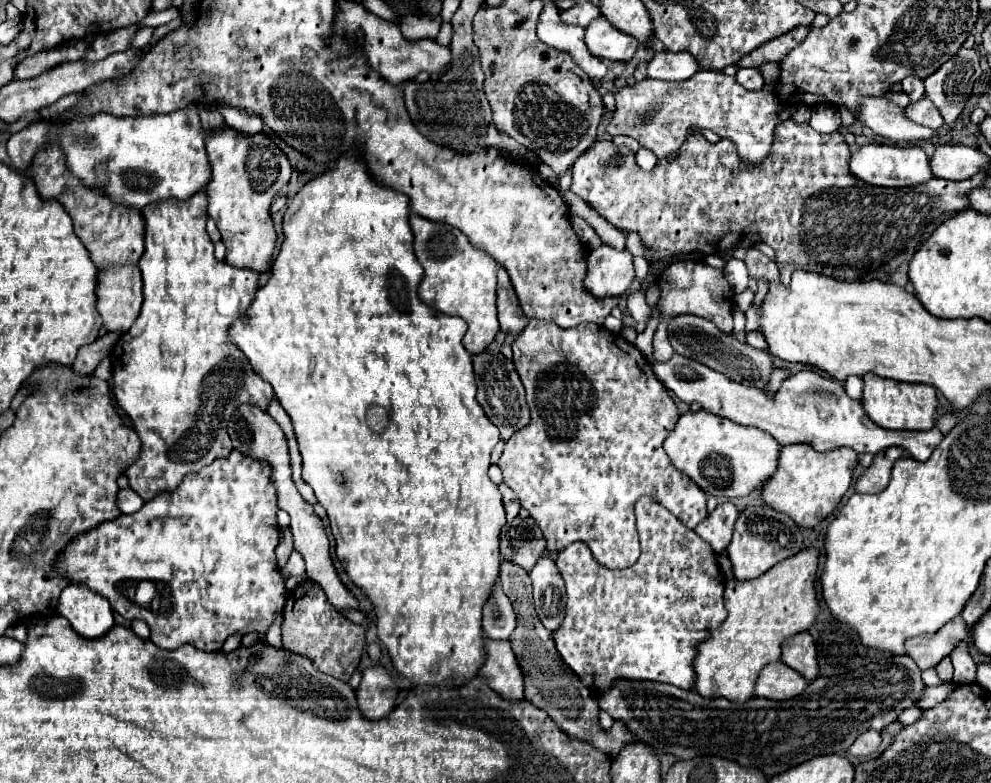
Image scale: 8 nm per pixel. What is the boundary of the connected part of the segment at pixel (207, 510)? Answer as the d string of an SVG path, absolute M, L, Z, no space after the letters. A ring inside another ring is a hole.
M231 450L231 454L227 458L219 458L219 460L213 460L209 466L201 468L199 472L193 472L193 474L187 474L183 478L183 482L175 488L175 490L169 490L169 492L159 492L153 500L145 502L143 508L135 514L121 514L119 518L115 520L109 520L109 522L103 522L101 526L89 530L87 534L75 538L73 542L67 544L67 548L61 552L59 560L57 560L57 570L61 574L65 574L73 584L85 584L89 586L89 590L93 590L95 594L101 594L103 598L109 600L109 604L113 606L115 612L119 612L123 618L127 620L145 620L151 628L151 640L161 646L163 650L173 650L181 644L191 644L199 650L205 650L205 652L215 652L215 650L221 650L223 642L231 636L231 634L251 634L255 632L257 634L257 640L263 640L269 626L275 622L275 614L283 610L285 606L285 580L279 572L279 566L277 566L277 560L275 560L275 546L279 544L279 528L275 530L275 514L277 514L277 492L275 492L275 486L271 482L271 466L265 462L265 460L255 460L255 458L249 458L245 454L241 454L239 450ZM141 580L149 580L153 584L157 584L157 612L151 612L149 608L145 606L139 606L135 602L135 588Z

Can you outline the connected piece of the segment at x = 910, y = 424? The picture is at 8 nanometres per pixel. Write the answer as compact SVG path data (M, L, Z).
M865 374L863 376L865 390L863 390L863 410L869 414L869 418L887 430L931 430L935 426L935 408L937 408L937 390L927 384L907 384L897 382L889 378L881 378L877 374Z

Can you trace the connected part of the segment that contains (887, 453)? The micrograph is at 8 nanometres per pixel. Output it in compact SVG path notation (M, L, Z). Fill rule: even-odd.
M887 448L883 452L879 452L873 458L873 464L857 478L855 492L863 492L863 494L881 492L891 480L891 468L893 468L895 460L899 460L903 456L905 456L905 450L901 450L901 448Z

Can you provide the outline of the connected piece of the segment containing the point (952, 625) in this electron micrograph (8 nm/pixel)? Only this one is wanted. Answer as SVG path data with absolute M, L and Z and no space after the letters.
M961 616L953 618L951 622L947 622L939 632L935 632L933 636L923 634L923 636L915 636L911 640L905 642L907 654L915 660L915 664L925 670L925 668L935 668L945 656L949 656L953 652L953 648L957 646L959 640L967 640L971 638L965 626L965 620Z

